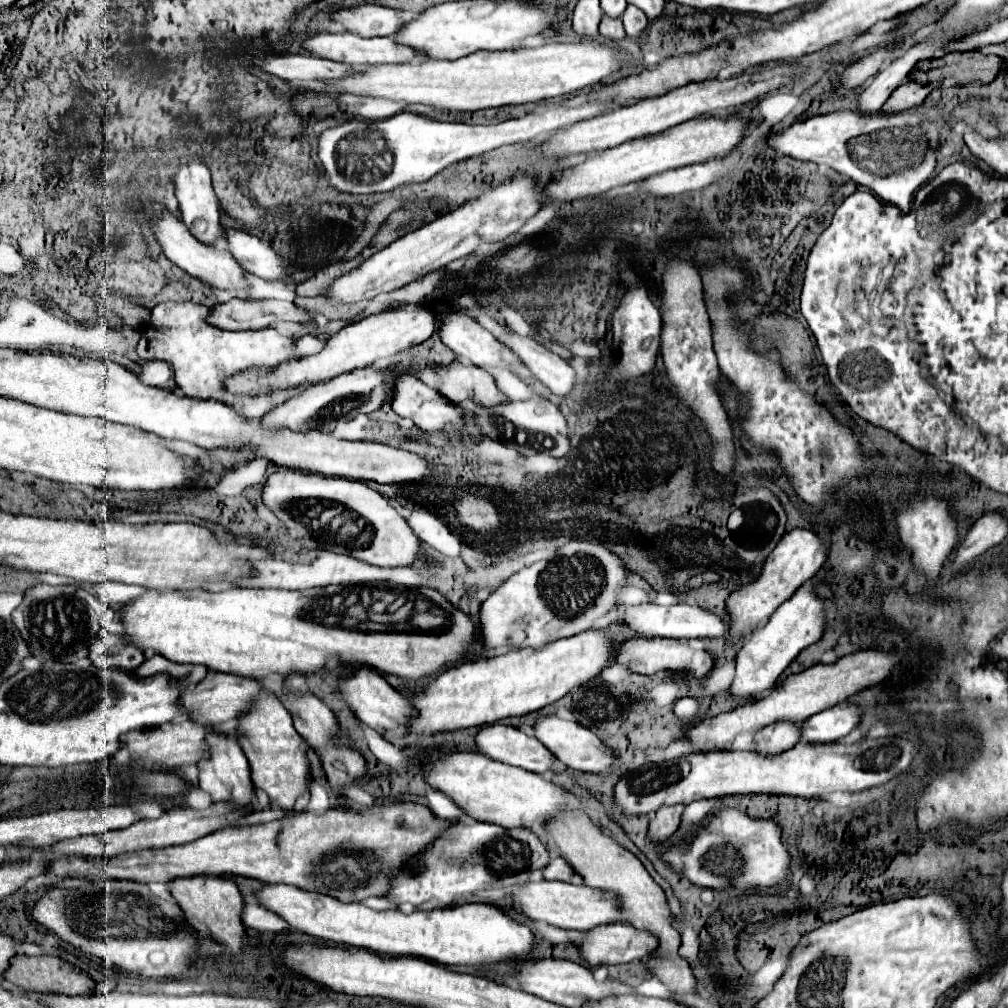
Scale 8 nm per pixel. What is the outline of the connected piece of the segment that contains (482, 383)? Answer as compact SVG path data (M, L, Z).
M452 362L450 366L438 368L436 372L442 378L440 392L454 404L468 400L482 408L494 408L498 404L510 402L508 396L498 390L494 378L478 366L464 366L460 362Z

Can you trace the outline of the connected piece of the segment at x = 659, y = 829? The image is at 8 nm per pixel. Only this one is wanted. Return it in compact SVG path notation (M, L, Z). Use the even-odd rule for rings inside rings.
M674 804L674 806L662 806L658 808L656 816L650 820L650 828L648 828L648 838L654 844L666 842L680 826L680 816L684 812L684 804Z

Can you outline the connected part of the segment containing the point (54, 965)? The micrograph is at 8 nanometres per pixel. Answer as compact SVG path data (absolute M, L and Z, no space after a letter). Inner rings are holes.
M14 956L10 960L10 968L6 970L6 980L20 986L24 992L56 992L64 996L86 996L86 994L96 994L96 980L80 970L78 966L52 958L52 956Z

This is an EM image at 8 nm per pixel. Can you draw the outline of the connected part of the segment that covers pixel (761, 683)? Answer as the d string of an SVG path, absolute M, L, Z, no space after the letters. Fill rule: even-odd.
M798 588L792 598L788 598L784 604L778 606L778 610L770 616L768 624L758 626L750 640L742 646L736 658L736 676L730 686L730 694L734 698L750 700L752 696L768 690L774 686L778 676L788 668L788 664L808 646L816 644L824 636L826 628L826 612L820 598L816 598L814 588Z

